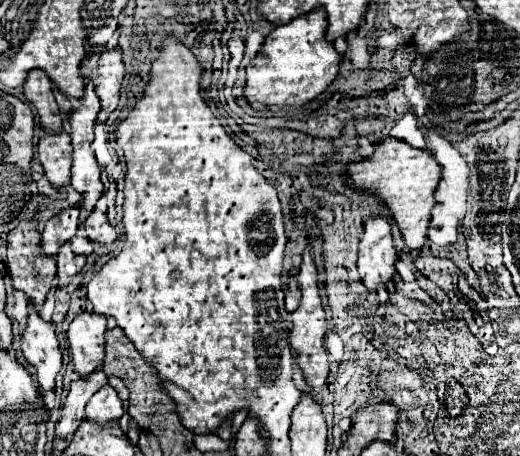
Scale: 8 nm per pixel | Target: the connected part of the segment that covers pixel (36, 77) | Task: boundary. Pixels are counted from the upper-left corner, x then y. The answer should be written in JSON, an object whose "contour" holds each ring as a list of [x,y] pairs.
{"contour":[[[30,70],[22,86],[22,92],[24,92],[24,98],[30,104],[34,104],[34,108],[38,110],[40,124],[50,128],[52,132],[60,132],[64,118],[52,96],[52,82],[48,74],[44,70]]]}

